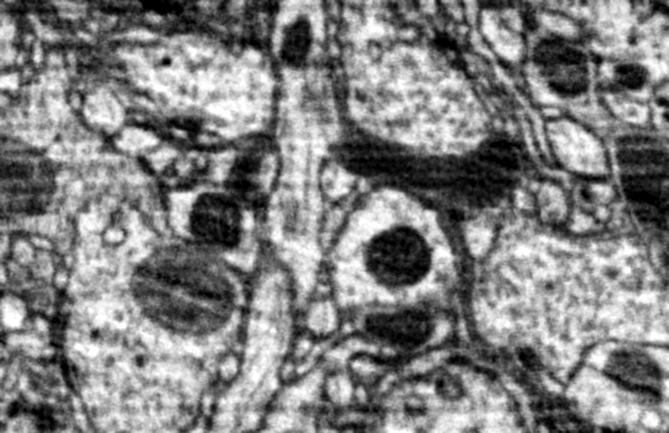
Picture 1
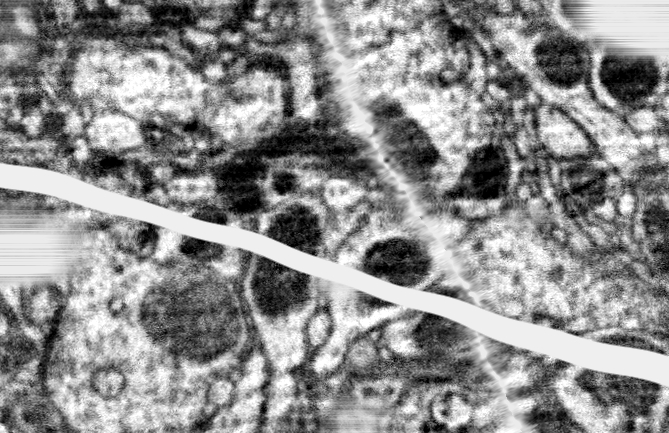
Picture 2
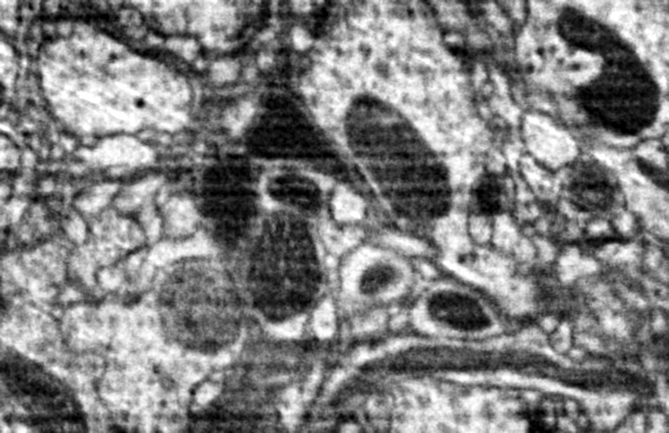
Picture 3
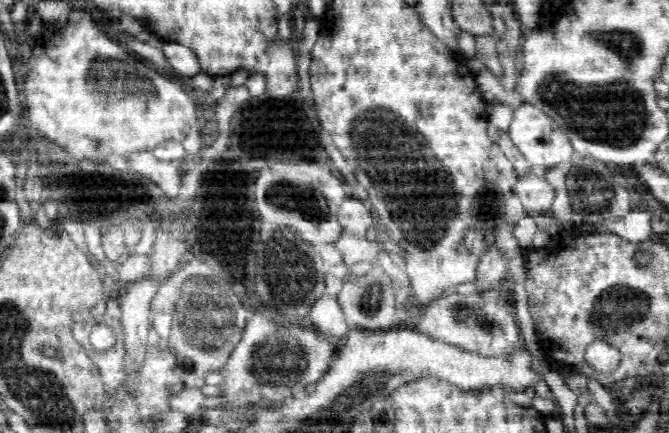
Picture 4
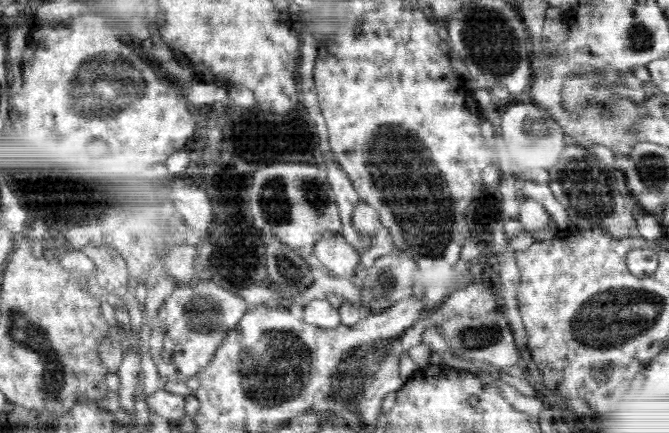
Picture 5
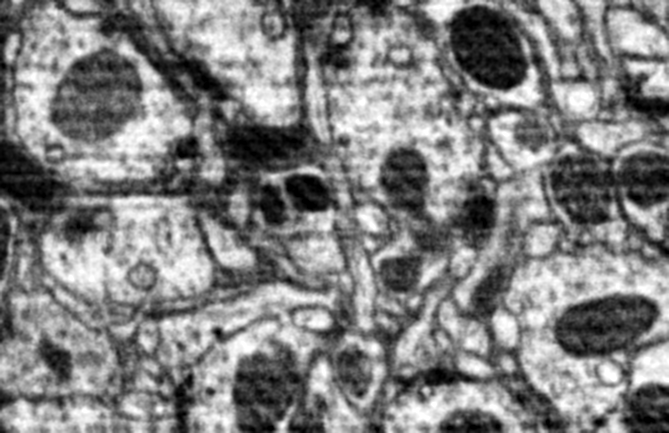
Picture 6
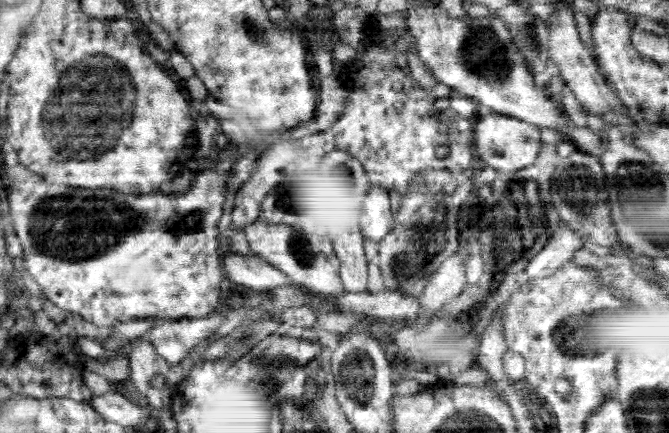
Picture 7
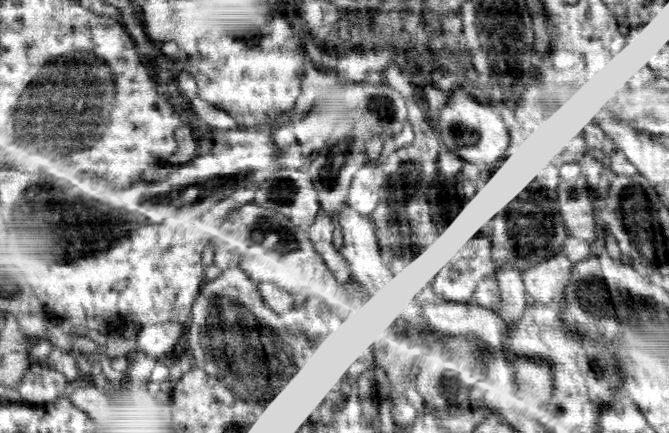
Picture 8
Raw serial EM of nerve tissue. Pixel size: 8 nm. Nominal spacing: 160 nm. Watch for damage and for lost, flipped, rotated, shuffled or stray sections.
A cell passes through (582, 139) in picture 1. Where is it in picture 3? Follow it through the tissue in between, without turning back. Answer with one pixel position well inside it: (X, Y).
(552, 145)

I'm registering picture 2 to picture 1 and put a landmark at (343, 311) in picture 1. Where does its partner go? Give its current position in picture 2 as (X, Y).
(343, 323)

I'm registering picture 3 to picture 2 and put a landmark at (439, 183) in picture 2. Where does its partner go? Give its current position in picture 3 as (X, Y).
(440, 195)

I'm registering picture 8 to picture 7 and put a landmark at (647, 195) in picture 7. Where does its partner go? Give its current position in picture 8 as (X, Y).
(650, 201)

